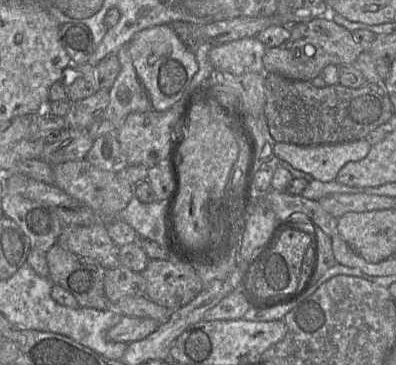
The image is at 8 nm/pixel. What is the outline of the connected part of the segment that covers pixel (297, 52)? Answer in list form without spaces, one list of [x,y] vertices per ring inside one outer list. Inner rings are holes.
[[[325,17],[289,26],[291,36],[277,47],[267,48],[262,62],[266,73],[276,73],[285,78],[311,81],[327,65],[353,65],[365,49],[356,42],[352,32]]]

